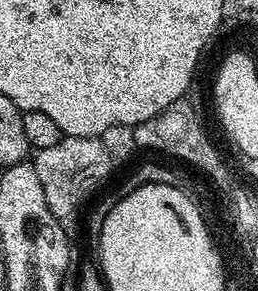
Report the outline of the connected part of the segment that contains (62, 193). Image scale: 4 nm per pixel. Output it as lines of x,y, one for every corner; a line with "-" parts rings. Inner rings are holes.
65,135
51,149
35,152
34,166
38,181
42,181
46,205
56,219
67,221
107,181
108,174
112,171
112,155
104,142
100,137

